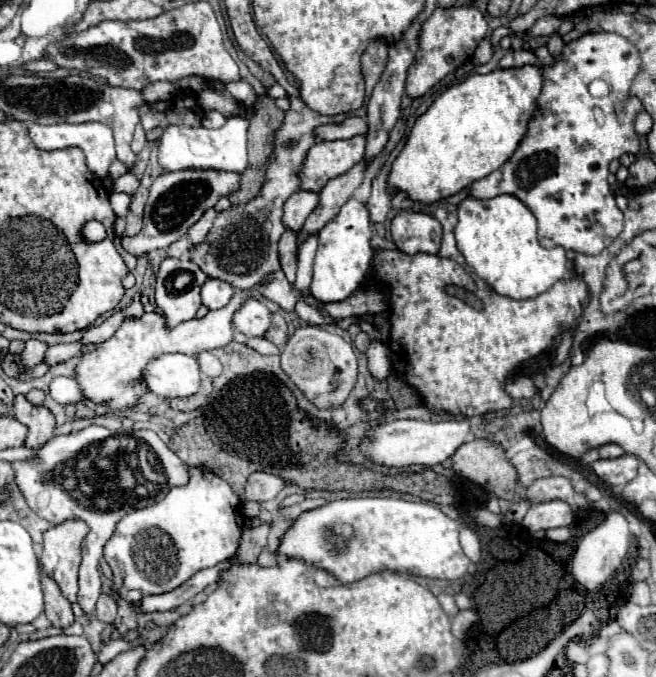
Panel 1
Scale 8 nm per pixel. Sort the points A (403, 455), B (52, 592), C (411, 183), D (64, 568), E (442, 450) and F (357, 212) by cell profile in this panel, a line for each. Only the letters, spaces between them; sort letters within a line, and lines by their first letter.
A E
B
C
D
F

